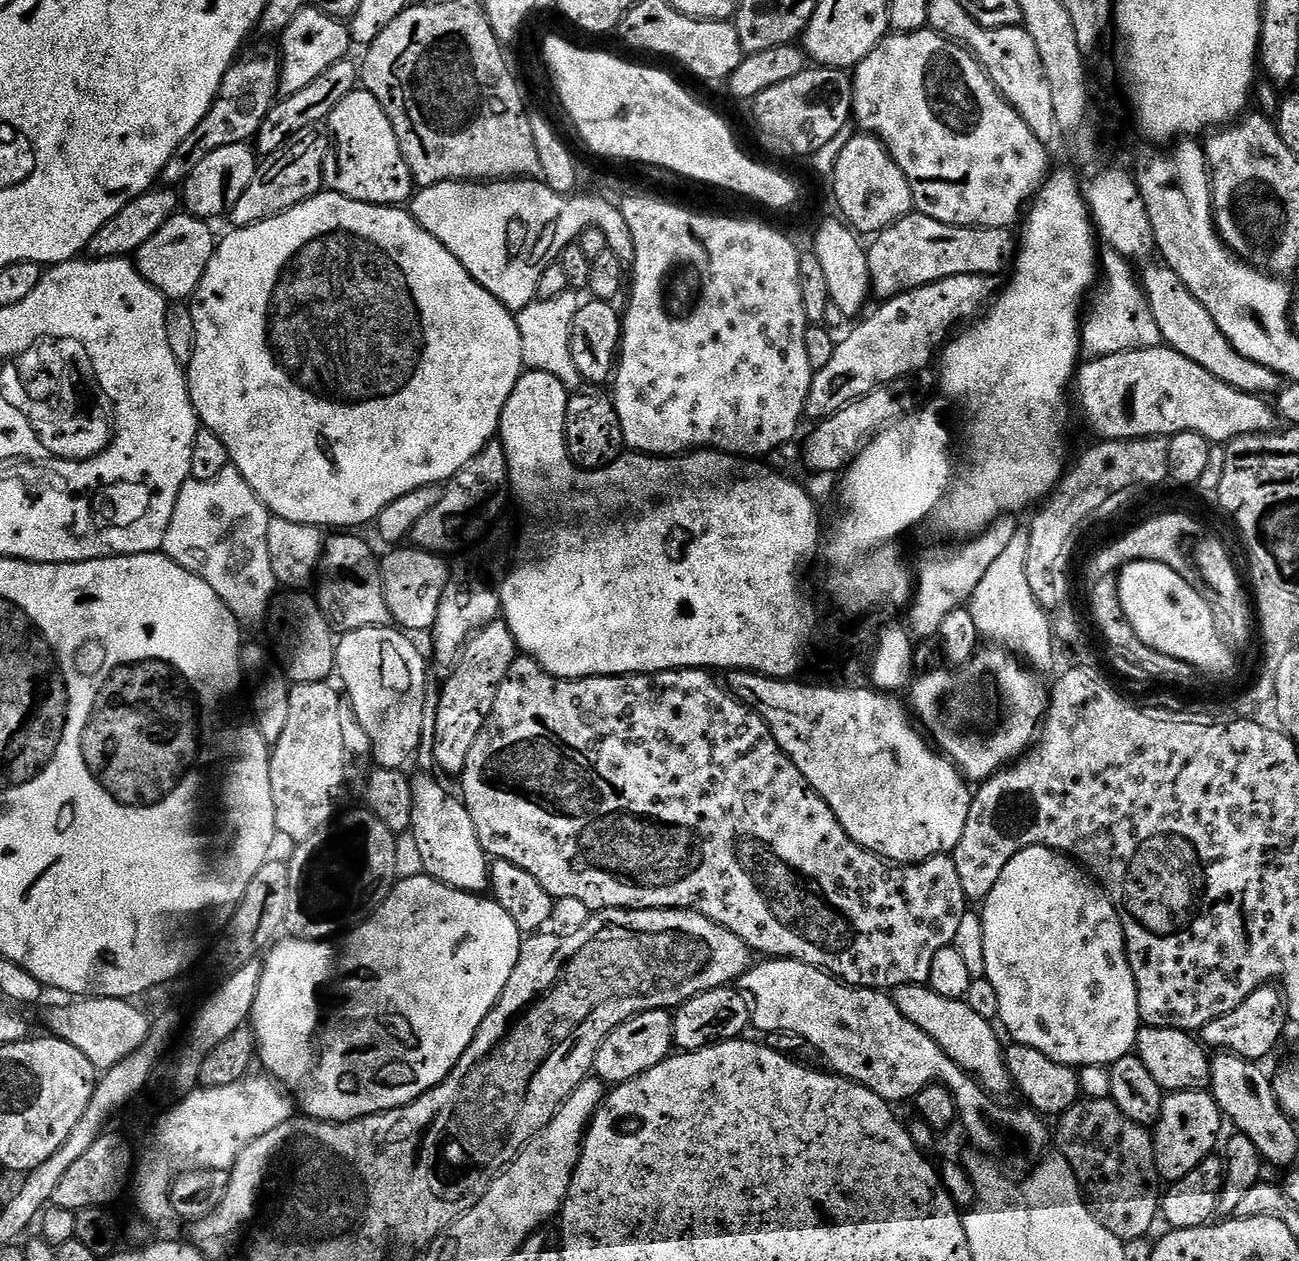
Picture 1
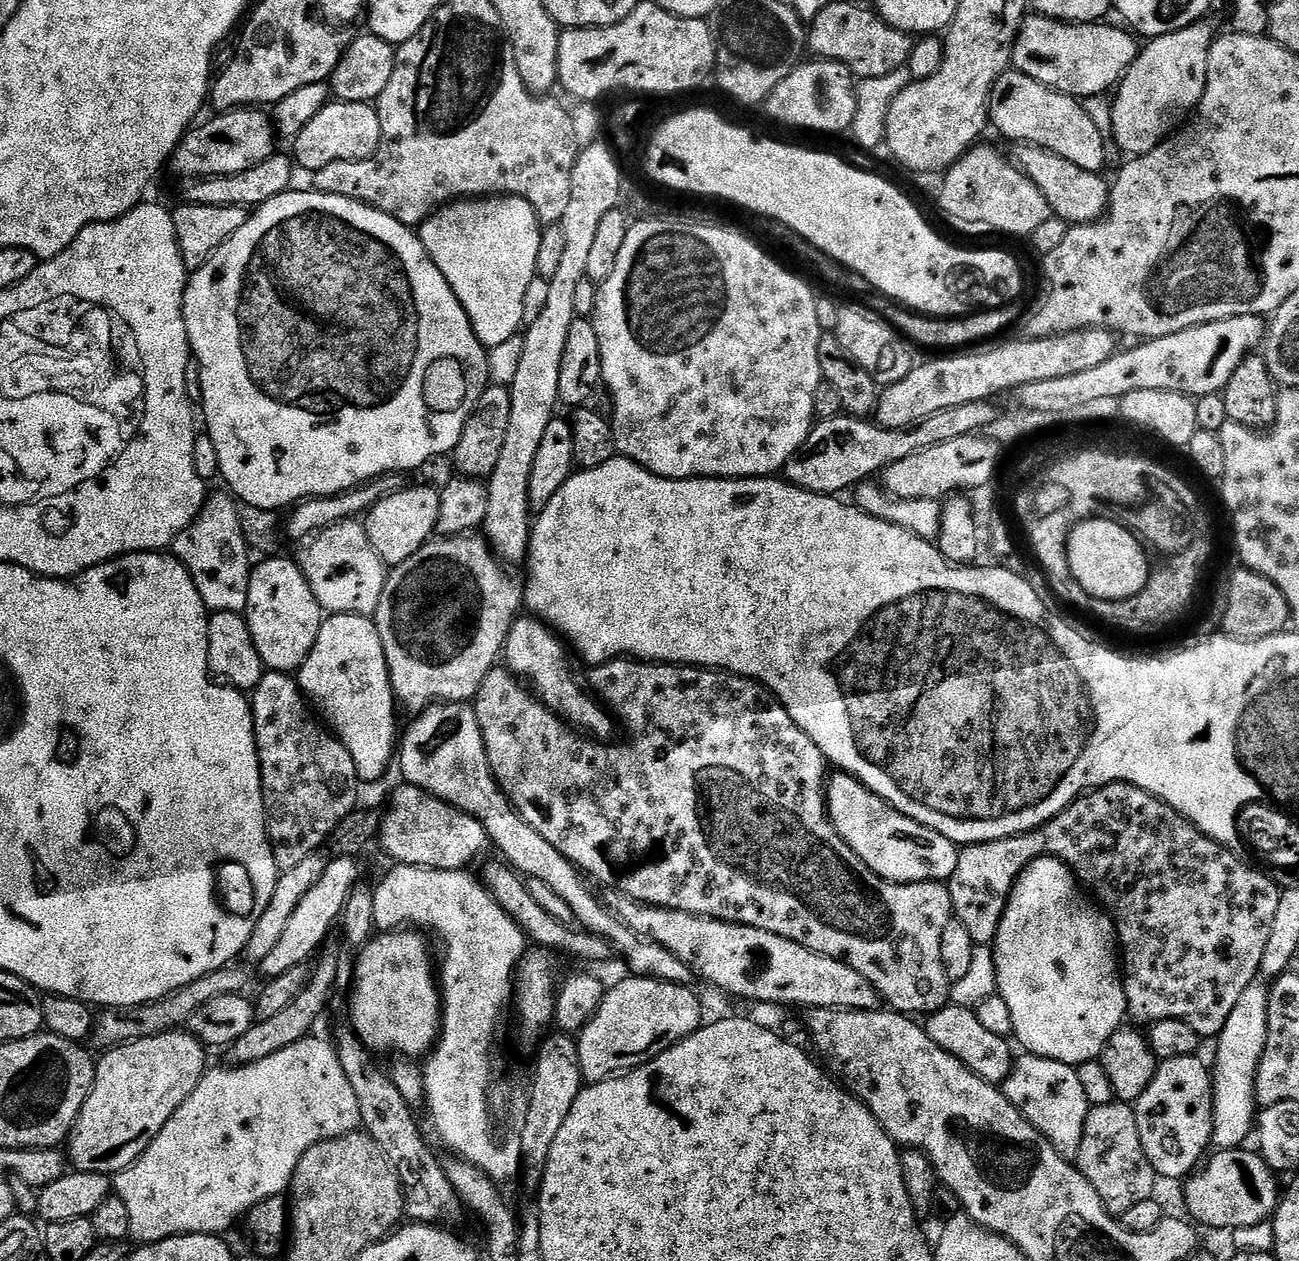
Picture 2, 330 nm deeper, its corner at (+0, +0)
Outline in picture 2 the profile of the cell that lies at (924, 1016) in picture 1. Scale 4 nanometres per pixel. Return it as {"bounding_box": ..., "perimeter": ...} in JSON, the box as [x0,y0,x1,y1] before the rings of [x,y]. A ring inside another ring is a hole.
{"bounding_box":[610,894,881,1012],"perimeter":[[[623,894],[617,897],[610,907],[625,926],[643,939],[675,952],[689,968],[699,975],[701,972],[709,985],[720,988],[732,998],[741,996],[760,1004],[793,1004],[799,1010],[843,1008],[866,1012],[881,1007],[876,987],[858,974],[858,970],[846,966],[844,960],[806,950],[806,946],[790,938],[754,926],[712,920],[709,916],[695,916],[673,908],[654,908]]]}

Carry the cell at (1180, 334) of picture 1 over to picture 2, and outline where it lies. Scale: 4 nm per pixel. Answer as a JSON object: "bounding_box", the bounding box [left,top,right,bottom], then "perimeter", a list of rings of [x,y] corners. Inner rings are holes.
{"bounding_box":[1014,146,1110,226],"perimeter":[[[1024,146],[1019,151],[1014,156],[1015,163],[1034,182],[1034,186],[1042,190],[1053,213],[1061,220],[1067,220],[1072,226],[1092,224],[1107,212],[1110,184],[1107,179],[1103,180],[1105,177],[1101,173],[1082,170],[1082,166],[1074,166],[1074,162],[1066,162],[1066,158],[1058,158],[1058,154],[1041,148]]]}

